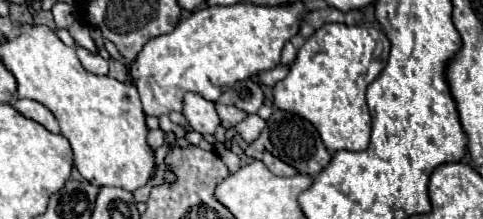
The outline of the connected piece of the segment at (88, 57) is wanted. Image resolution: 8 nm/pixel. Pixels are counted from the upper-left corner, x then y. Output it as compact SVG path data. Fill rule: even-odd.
M77 48L77 56L79 56L79 60L81 60L81 64L83 64L83 68L87 72L91 72L91 74L107 74L109 66L107 66L107 60L103 56L93 54L93 52L85 50L85 48Z

